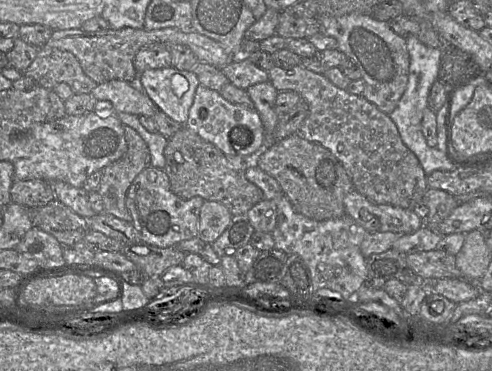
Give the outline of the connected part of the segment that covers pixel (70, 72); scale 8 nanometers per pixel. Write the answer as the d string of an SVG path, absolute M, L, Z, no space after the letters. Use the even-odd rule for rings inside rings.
M46 46L39 48L36 58L23 75L49 90L59 83L66 83L74 94L89 94L97 86L84 73L78 59L71 52Z

